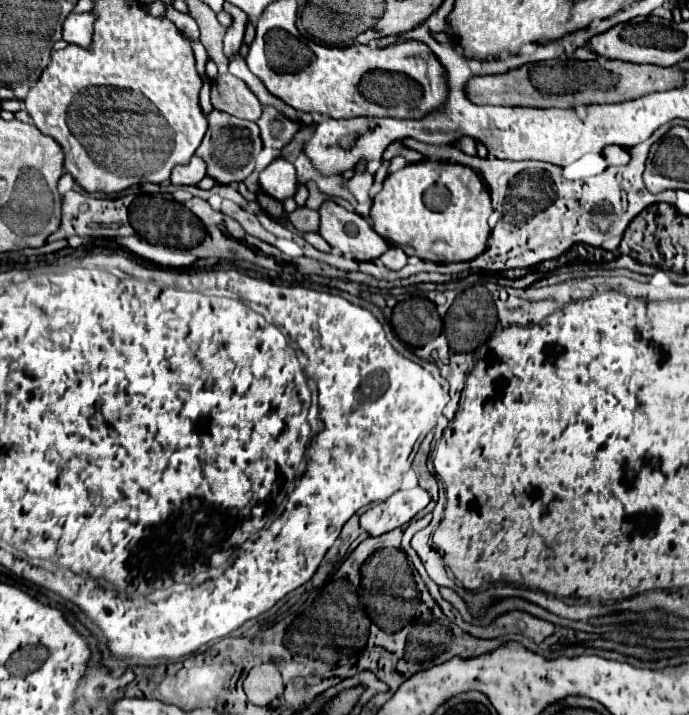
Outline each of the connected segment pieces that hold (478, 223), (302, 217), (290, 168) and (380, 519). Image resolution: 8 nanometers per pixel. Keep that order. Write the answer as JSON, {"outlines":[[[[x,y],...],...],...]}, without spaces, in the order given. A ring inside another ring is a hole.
{"outlines":[[[[423,160],[417,164],[407,164],[405,168],[385,178],[381,192],[373,198],[369,216],[373,220],[373,230],[379,236],[383,236],[389,244],[401,248],[407,256],[449,264],[469,262],[485,250],[489,238],[487,220],[491,212],[493,212],[491,198],[483,190],[479,174],[475,174],[467,166]],[[445,188],[449,190],[449,204],[445,204],[443,210],[439,210],[441,194],[447,192]]],[[[297,208],[293,214],[289,214],[291,224],[301,232],[319,232],[319,214],[309,208]]],[[[281,158],[273,160],[259,174],[259,186],[267,196],[273,196],[279,202],[293,198],[297,192],[297,186],[299,186],[295,166],[287,160],[281,160]]],[[[419,486],[411,490],[399,490],[385,502],[369,508],[361,516],[359,524],[369,536],[381,536],[407,524],[417,512],[421,512],[429,504],[429,500],[429,492]]]]}

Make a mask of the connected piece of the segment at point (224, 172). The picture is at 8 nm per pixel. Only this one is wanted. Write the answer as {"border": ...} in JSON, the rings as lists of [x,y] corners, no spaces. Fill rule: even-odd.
{"border":[[[213,110],[207,118],[209,118],[209,130],[203,136],[203,142],[197,148],[195,156],[199,156],[207,164],[207,176],[211,176],[217,184],[227,186],[233,182],[243,182],[255,170],[257,154],[261,152],[259,128],[255,126],[255,122],[235,118],[219,110]]]}

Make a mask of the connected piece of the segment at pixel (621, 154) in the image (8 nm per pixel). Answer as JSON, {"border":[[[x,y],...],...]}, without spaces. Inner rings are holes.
{"border":[[[607,146],[607,150],[603,152],[603,156],[605,156],[605,160],[607,160],[609,166],[623,166],[623,164],[627,164],[631,160],[629,152],[623,150],[623,148],[619,148],[619,146]]]}

